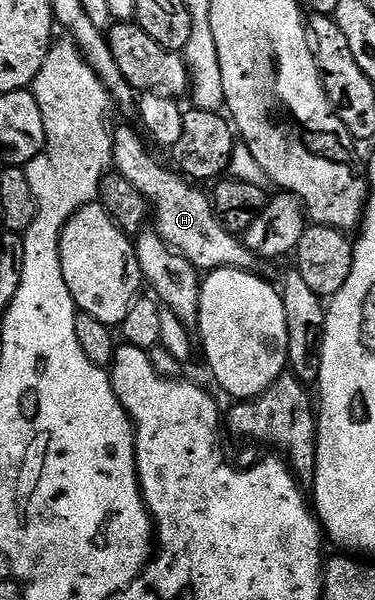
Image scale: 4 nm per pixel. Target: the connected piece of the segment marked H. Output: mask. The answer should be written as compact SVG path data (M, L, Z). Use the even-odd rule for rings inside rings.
M123 124L114 129L112 142L113 168L120 176L124 176L147 199L153 213L153 226L159 237L180 252L200 273L215 272L219 268L240 268L252 271L257 264L254 252L243 245L236 233L230 232L223 221L215 215L213 200L210 195L202 192L182 172L174 167L162 164L149 149L143 145L144 137L134 132L129 125ZM143 139L143 140L142 140ZM195 187L195 188L194 188ZM155 220L155 224L154 224Z

